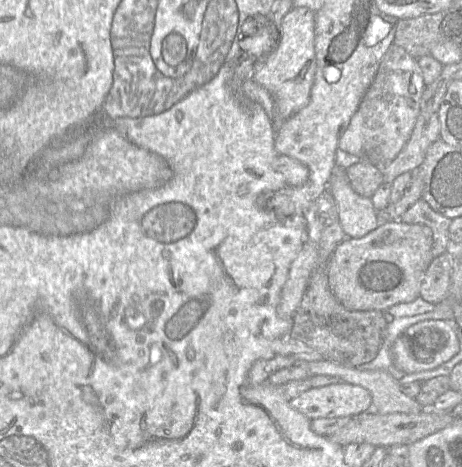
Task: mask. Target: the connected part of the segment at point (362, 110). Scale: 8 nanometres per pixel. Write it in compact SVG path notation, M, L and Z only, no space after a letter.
M392 44L358 110L342 134L338 148L362 161L369 160L377 167L390 163L402 151L412 134L425 86L417 60L402 47Z

